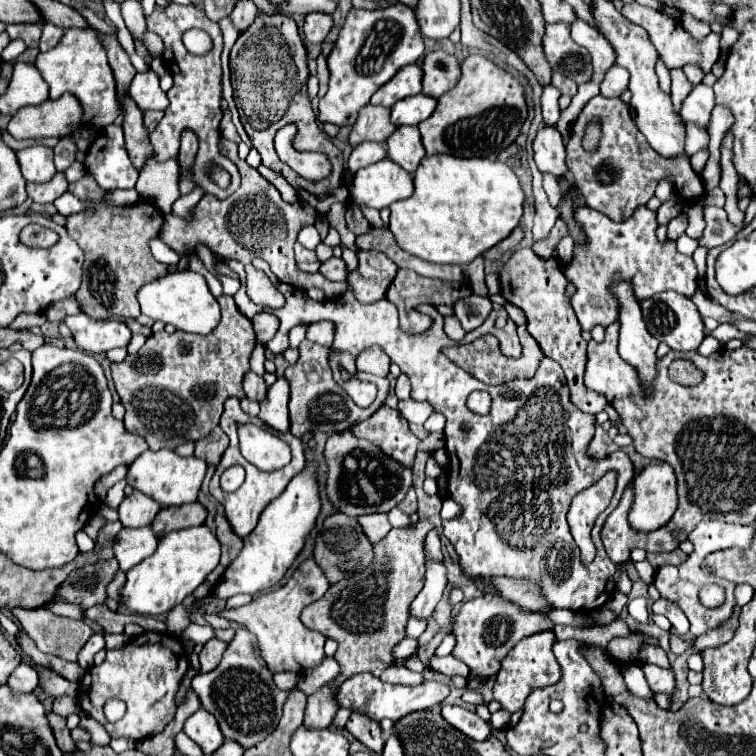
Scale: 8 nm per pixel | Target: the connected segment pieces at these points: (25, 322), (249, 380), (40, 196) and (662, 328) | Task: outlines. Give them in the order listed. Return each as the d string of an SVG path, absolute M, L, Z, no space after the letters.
M39 313L39 315L17 315L15 323L11 323L11 329L15 329L17 325L19 327L37 327L37 325L43 325L45 321L47 321L45 313Z
M249 371L243 379L243 389L245 389L245 395L251 399L251 401L263 401L265 395L267 395L267 383L263 381L261 375Z
M57 173L47 183L27 183L27 193L37 203L53 203L67 191L67 179L63 173Z
M663 291L659 295L653 295L653 297L645 299L641 303L641 309L643 309L643 319L647 323L649 333L655 339L667 343L675 351L693 351L693 349L699 347L699 343L705 337L703 319L699 315L695 303L685 295L679 295L675 291Z

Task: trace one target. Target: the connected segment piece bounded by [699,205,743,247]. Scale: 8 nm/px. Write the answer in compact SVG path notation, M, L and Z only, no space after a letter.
M703 205L703 215L705 215L707 227L705 227L705 233L703 233L703 239L699 241L699 245L705 245L705 247L725 245L725 243L733 241L735 235L743 229L743 227L735 227L729 223L723 207L719 209L719 207L705 207Z

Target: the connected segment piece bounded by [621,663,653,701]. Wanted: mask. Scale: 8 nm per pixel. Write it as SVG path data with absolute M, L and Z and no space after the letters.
M621 665L621 675L623 675L623 679L625 679L625 683L627 683L627 689L633 693L633 695L637 695L637 697L643 697L643 699L647 699L647 701L653 701L653 693L651 693L651 689L649 689L649 685L647 685L647 681L645 681L645 675L643 675L643 671L641 671L641 667L639 665Z

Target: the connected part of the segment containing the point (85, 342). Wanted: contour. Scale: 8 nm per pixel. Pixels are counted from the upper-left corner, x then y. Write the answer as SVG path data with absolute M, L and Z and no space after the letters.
M85 313L63 319L71 329L79 349L87 353L107 353L115 347L127 347L131 329L119 321L93 321Z

